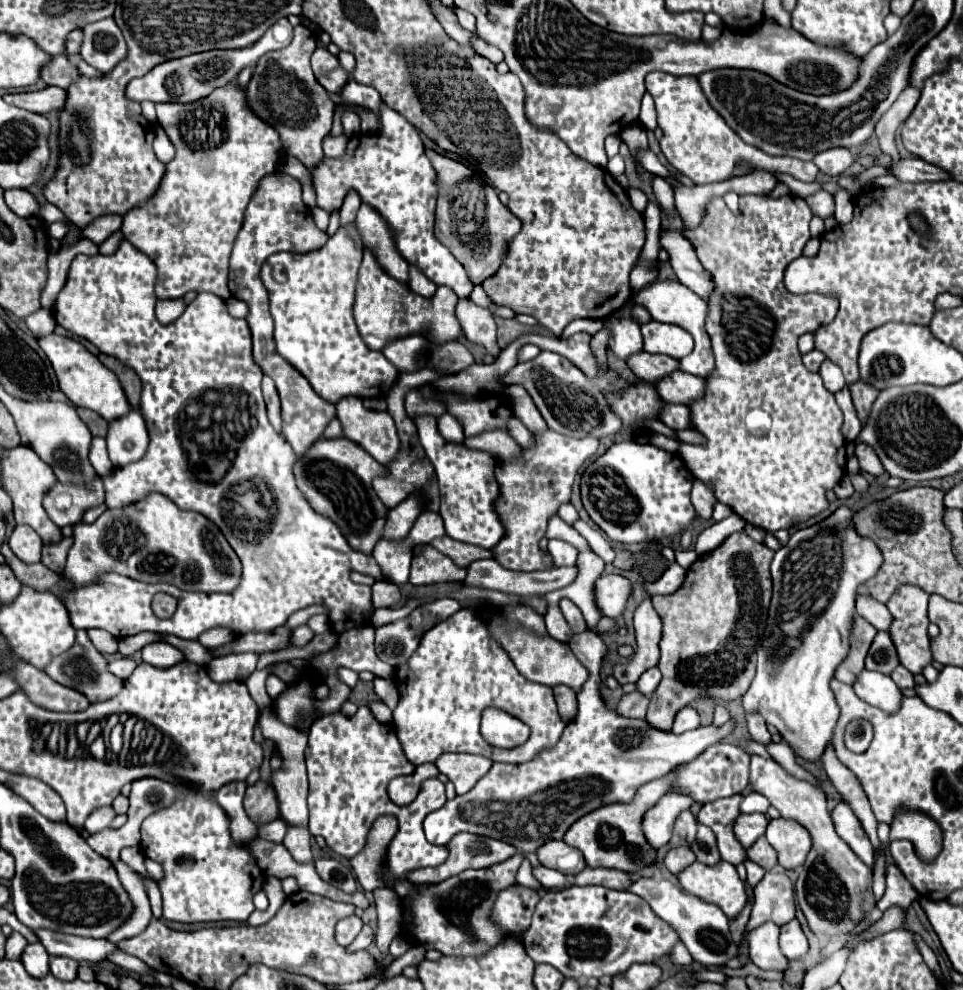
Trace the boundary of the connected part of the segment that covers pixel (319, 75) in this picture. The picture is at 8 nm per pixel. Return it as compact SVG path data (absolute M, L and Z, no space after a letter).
M316 48L312 54L312 70L316 80L328 90L328 92L340 92L344 84L350 80L348 72L342 70L336 56L332 56L326 48Z

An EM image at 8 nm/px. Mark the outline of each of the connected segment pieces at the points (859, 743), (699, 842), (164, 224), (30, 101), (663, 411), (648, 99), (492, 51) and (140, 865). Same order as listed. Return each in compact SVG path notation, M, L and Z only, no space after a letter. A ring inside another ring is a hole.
M852 720L844 732L844 744L850 752L862 754L868 750L872 736L874 736L874 730L872 730L872 724L868 720Z
M698 824L698 834L696 834L696 840L694 844L690 846L692 852L696 854L696 860L698 862L704 862L704 864L716 864L720 860L720 854L718 854L718 848L716 848L716 836L714 832L704 826L704 824Z
M228 82L198 102L156 104L156 112L160 126L166 130L170 142L176 148L176 158L166 166L158 190L146 202L126 212L122 220L122 234L156 264L158 300L176 300L186 292L212 292L218 298L228 300L228 260L232 244L242 226L244 210L260 180L268 174L274 174L276 164L284 162L286 158L280 136L276 128L272 128L268 122L258 118L254 110L250 110L246 90L236 82Z
M48 86L38 92L22 92L22 94L6 94L4 100L12 106L24 108L34 114L46 114L50 110L60 110L66 100L66 92L56 86Z
M664 404L658 412L658 420L664 422L672 430L686 430L690 428L690 414L688 406L682 404Z
M647 91L642 98L642 110L640 110L638 122L640 122L646 130L654 130L658 126L654 100Z
M474 36L472 38L472 48L480 54L480 56L484 56L484 58L488 58L488 60L492 60L494 64L498 64L498 62L502 62L504 60L504 54L498 50L498 48L494 48L494 46L490 46L490 44L486 44L480 36Z
M126 847L123 848L120 852L120 858L126 862L129 866L134 868L139 874L144 877L153 880L153 878L147 872L144 866L144 853L140 847Z

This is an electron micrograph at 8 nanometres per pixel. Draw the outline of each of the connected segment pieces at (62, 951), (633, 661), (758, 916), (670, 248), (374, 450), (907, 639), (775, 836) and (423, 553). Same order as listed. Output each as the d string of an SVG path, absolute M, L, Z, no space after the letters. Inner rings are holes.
M36 930L38 940L44 944L50 956L66 956L78 962L102 962L116 948L116 944L108 940L94 940L82 936L70 936L54 930Z
M644 600L636 612L634 612L634 628L636 628L636 642L638 650L628 662L614 664L614 678L620 686L628 682L638 682L638 678L658 664L660 658L660 634L662 634L662 622L658 614L654 614L652 602Z
M766 872L754 888L754 906L746 930L752 930L768 920L782 926L794 918L794 886L786 874Z
M660 230L660 246L668 252L670 264L678 276L678 280L688 286L692 292L696 292L700 298L706 300L706 294L710 294L710 274L702 268L698 262L694 248L680 232L674 230Z
M344 398L336 404L336 418L342 424L342 436L362 446L376 462L386 464L398 452L398 434L390 414L366 410L362 398Z
M902 584L896 588L892 598L886 602L890 614L892 614L892 624L890 624L890 638L896 646L898 660L904 668L908 668L912 674L920 674L924 666L932 662L930 654L930 636L928 636L928 598L922 588L914 584Z
M786 818L770 820L766 828L766 838L770 846L778 852L778 864L786 870L796 870L798 866L802 866L812 846L808 830L802 824Z
M426 544L414 558L410 568L410 584L436 584L436 582L460 582L466 578L466 568L454 566L454 562L438 552L432 544Z

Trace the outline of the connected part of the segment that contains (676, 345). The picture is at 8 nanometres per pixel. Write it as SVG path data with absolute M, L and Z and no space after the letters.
M656 320L642 324L642 338L646 352L666 354L676 360L688 356L694 348L692 336L684 328L674 324L660 324Z

